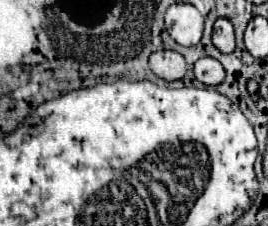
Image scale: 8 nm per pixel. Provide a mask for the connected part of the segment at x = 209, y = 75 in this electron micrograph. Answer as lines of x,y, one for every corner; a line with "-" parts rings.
201,58
195,62
195,78
207,86
217,86
225,80
225,70
215,58

